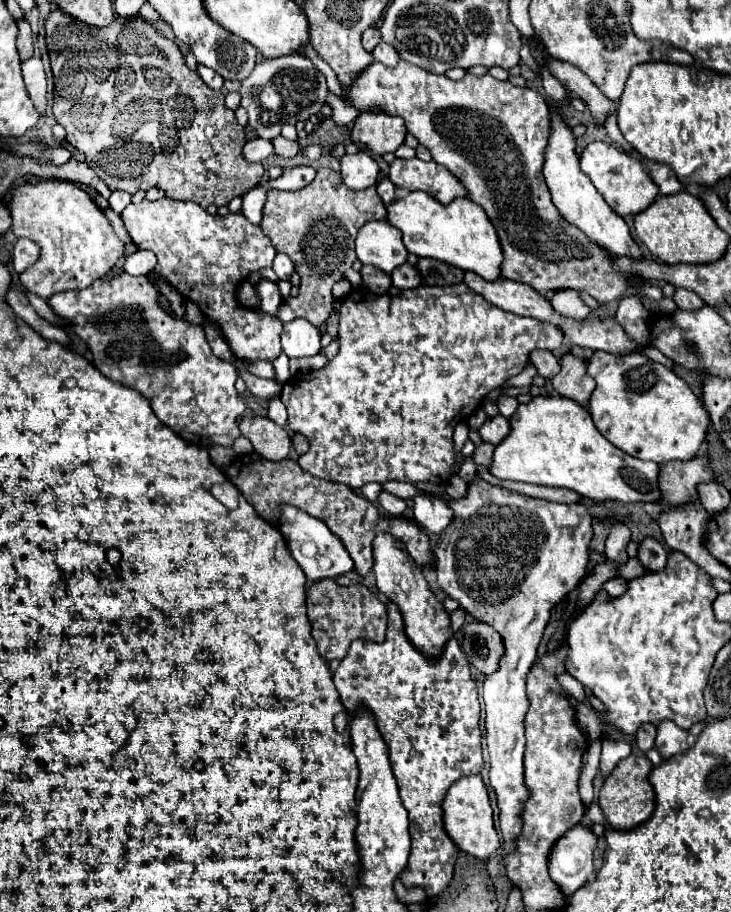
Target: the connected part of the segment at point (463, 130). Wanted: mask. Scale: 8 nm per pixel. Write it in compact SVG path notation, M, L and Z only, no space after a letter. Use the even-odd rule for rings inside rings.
M402 59L394 69L382 63L372 63L346 91L346 101L360 111L386 111L400 115L406 121L406 129L432 153L432 159L470 189L470 199L484 207L500 235L504 249L502 275L506 279L526 283L540 295L546 295L546 291L552 289L586 291L604 305L626 293L626 281L622 281L622 273L610 265L606 253L602 253L602 249L598 249L598 245L594 245L580 229L574 229L574 225L570 225L550 201L550 191L542 177L542 157L550 135L550 111L538 91L516 87L510 81L496 81L490 75L464 75L462 79L452 81L446 75L434 75Z

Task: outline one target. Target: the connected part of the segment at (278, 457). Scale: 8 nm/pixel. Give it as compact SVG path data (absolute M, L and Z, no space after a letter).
M242 417L240 433L252 443L254 451L268 461L282 461L290 453L290 437L268 417Z

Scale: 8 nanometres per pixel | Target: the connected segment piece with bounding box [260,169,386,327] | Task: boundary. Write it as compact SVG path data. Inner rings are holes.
M318 169L316 179L300 191L272 189L266 195L264 219L260 227L270 237L276 251L288 255L294 261L296 273L302 277L300 293L294 299L286 299L286 303L282 303L278 311L280 321L286 323L302 317L316 327L328 321L334 301L332 285L344 277L344 271L348 271L356 261L356 233L372 219L386 219L386 205L378 197L376 187L352 191L332 169Z

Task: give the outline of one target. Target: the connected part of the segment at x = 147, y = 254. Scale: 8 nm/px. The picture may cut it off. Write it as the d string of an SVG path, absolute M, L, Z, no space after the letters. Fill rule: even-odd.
M138 249L134 255L126 257L124 271L130 275L148 275L156 267L156 255L152 251Z

